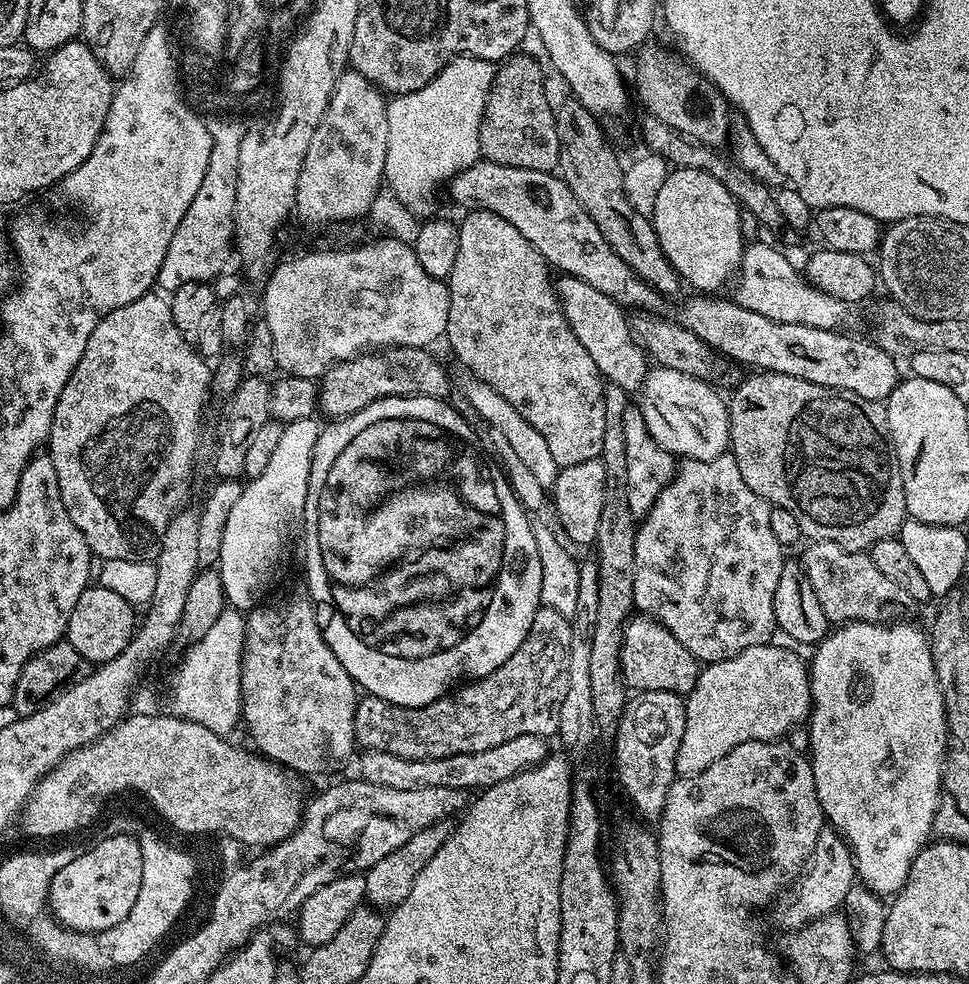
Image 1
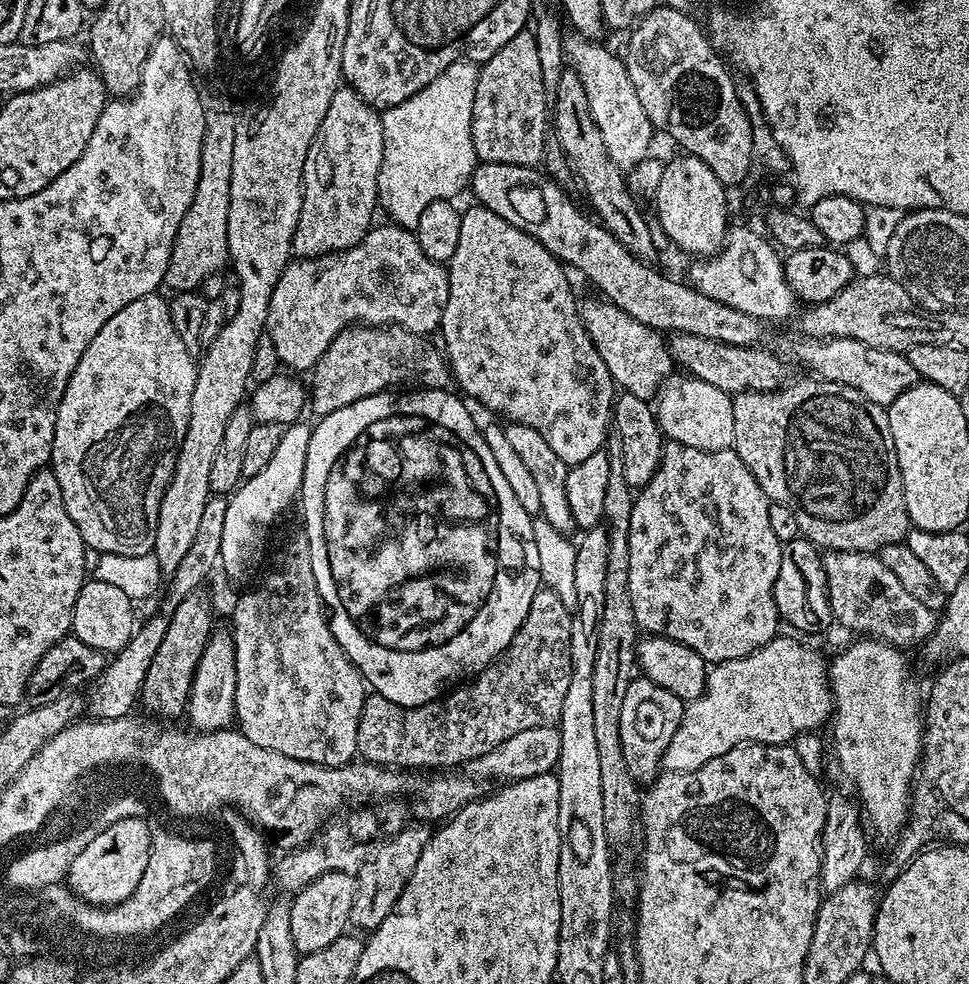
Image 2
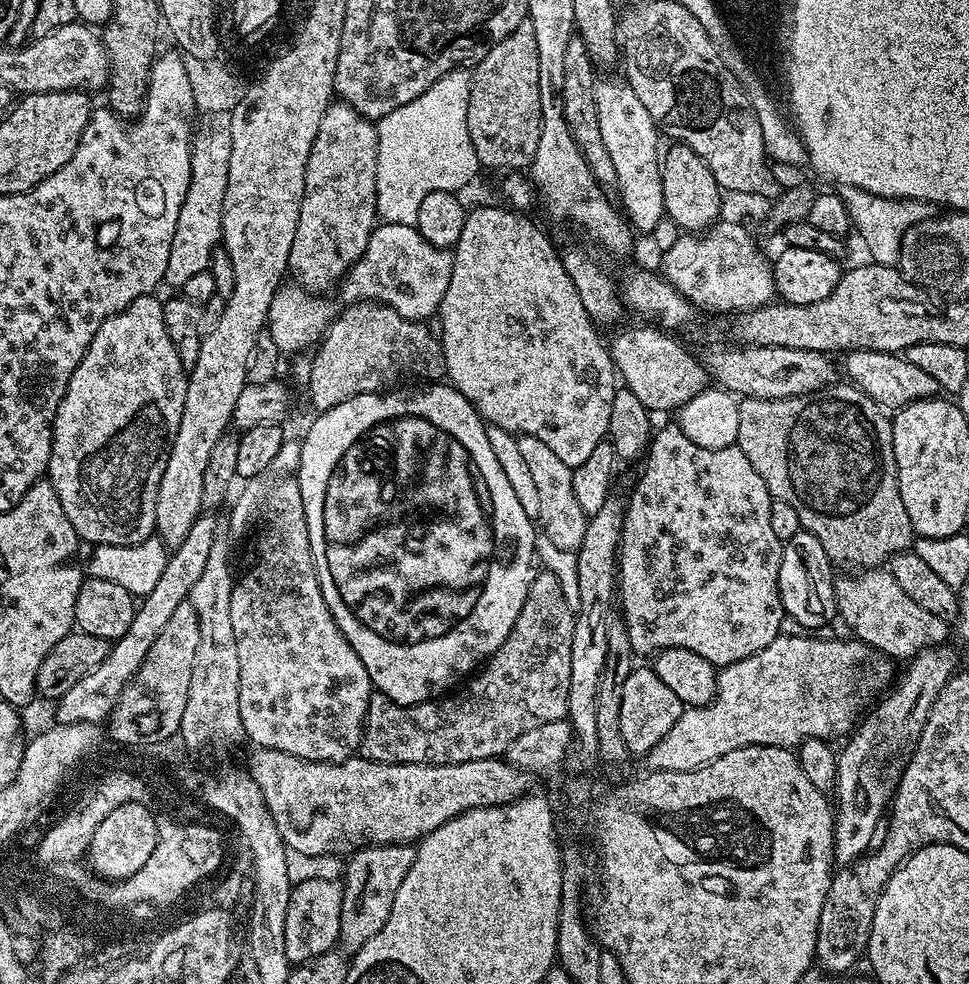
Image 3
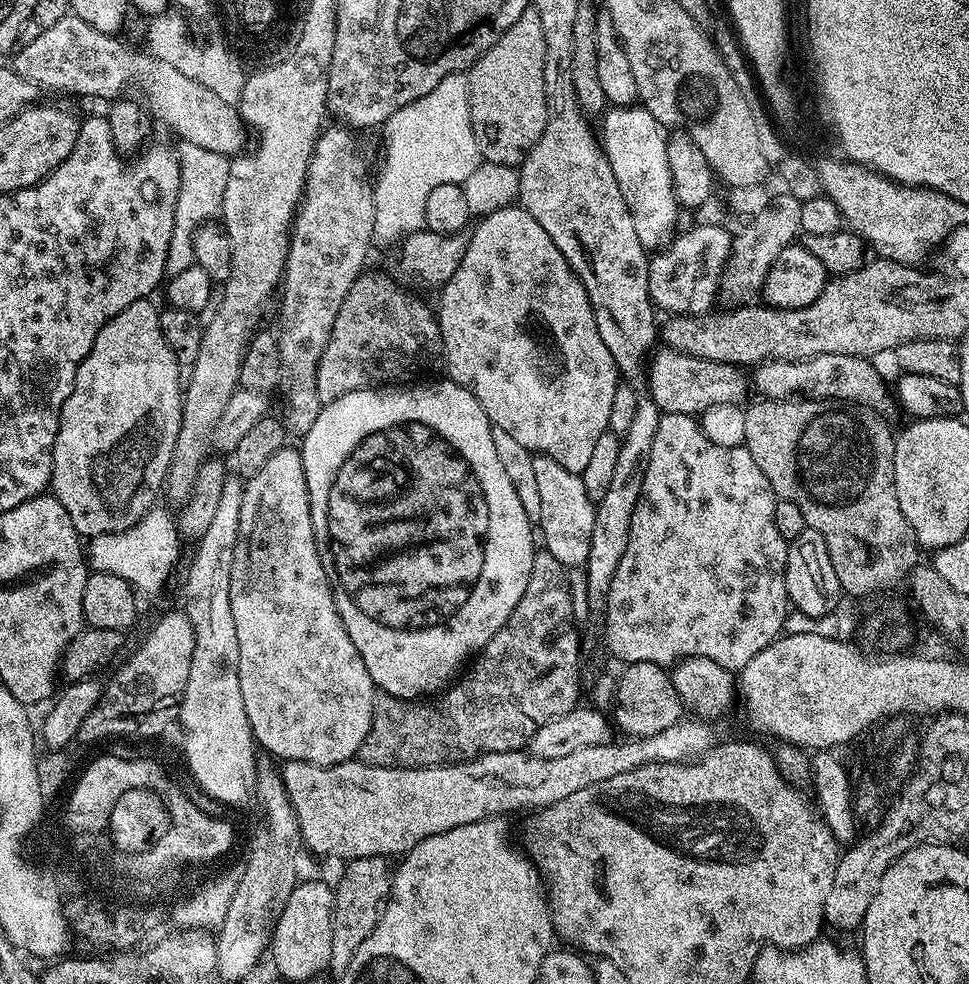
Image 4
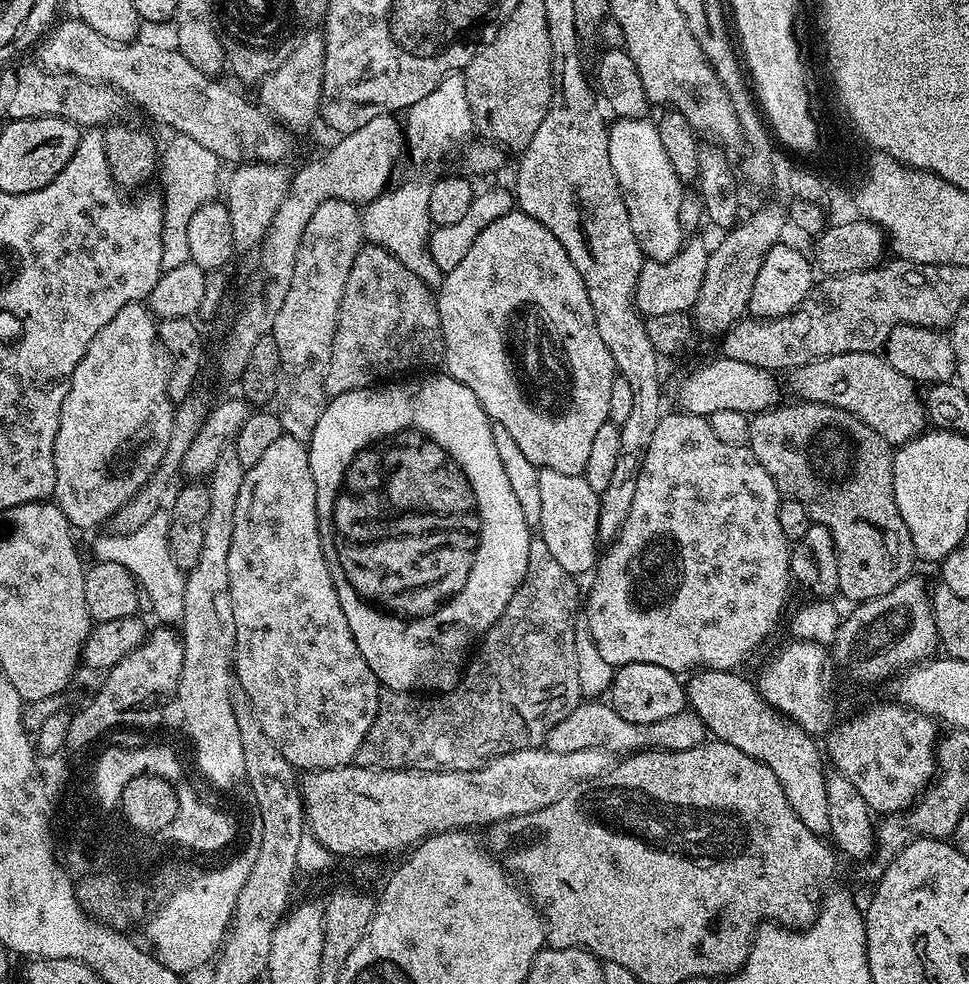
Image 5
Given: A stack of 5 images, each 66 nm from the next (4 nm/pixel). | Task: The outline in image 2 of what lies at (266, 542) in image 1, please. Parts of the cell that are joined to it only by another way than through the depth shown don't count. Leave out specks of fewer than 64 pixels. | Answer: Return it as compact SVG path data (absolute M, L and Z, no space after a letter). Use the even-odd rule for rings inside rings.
M304 422L289 424L282 434L282 443L278 445L274 458L270 458L270 463L264 467L261 472L247 477L241 483L240 487L235 489L228 496L228 505L226 506L226 523L222 530L222 546L220 547L219 567L224 568L224 572L232 580L240 580L252 568L252 559L256 556L256 547L260 544L260 539L264 536L264 531L287 510L291 504L297 503L302 478L306 470L306 450L312 437L312 428L304 425Z

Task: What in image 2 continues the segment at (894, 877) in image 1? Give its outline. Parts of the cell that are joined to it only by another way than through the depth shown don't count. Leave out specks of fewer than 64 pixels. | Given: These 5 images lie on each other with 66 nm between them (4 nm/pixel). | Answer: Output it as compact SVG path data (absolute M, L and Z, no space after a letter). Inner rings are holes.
M871 638L857 641L830 660L828 682L832 685L834 705L830 717L830 752L836 755L836 768L853 788L851 791L866 813L871 831L873 828L880 836L896 838L908 822L914 777L922 759L922 700L916 697L916 688L908 673L908 660L904 657L907 655L901 649Z

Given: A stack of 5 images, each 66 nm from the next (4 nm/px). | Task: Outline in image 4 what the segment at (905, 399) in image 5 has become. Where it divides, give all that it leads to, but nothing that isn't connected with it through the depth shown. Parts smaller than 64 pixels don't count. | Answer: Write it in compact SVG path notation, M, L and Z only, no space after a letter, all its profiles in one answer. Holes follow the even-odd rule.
M818 354L801 360L765 360L755 365L750 384L760 391L759 395L766 400L846 400L853 404L862 404L873 410L883 409L884 399L890 392L884 389L884 380L871 359L850 354Z

